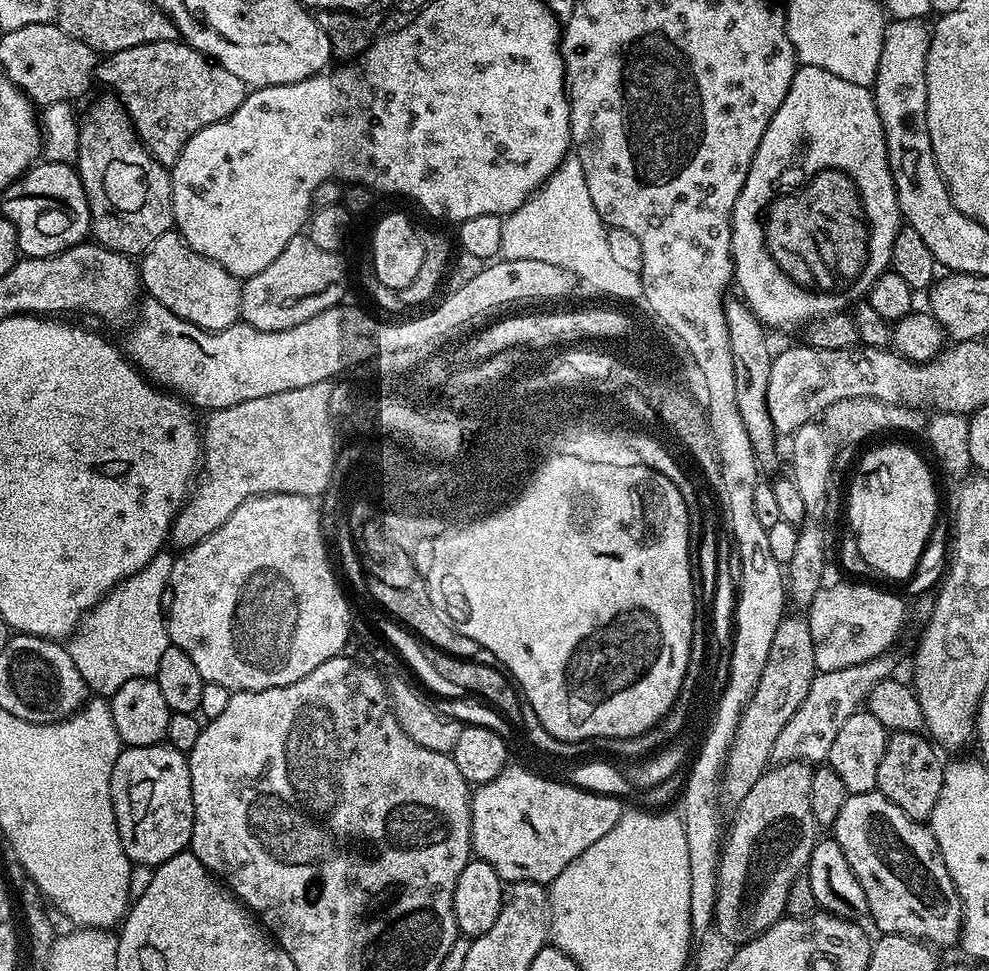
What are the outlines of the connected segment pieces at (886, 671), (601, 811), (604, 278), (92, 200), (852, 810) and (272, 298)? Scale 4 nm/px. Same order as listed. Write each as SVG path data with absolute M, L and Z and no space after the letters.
M887 651L866 662L858 662L858 666L846 666L842 670L829 672L817 671L810 691L806 693L806 698L802 698L802 706L794 710L794 718L782 726L782 734L778 734L778 739L774 741L772 760L776 764L788 764L791 760L827 761L830 746L834 746L834 738L838 730L842 730L846 718L861 711L878 682L893 679L897 675L896 660L892 655L891 651Z
M512 762L503 768L498 774L498 778L479 785L472 792L472 851L475 859L490 862L490 866L494 866L494 870L500 875L501 880L505 882L532 880L536 884L548 886L551 885L554 878L558 878L558 874L562 874L562 870L566 870L566 866L570 866L570 862L574 862L574 858L578 858L578 854L582 854L582 850L590 850L590 846L594 846L594 842L598 842L598 838L602 838L606 834L610 834L610 830L614 830L622 811L620 803L621 801L617 797L586 792L564 780L563 782L560 780L547 780L546 777L539 776L538 773L531 772L530 769L523 768L522 765Z
M569 154L560 168L537 188L536 193L518 210L503 217L500 256L505 260L534 258L534 262L551 262L572 272L577 281L585 280L596 292L616 300L637 300L644 295L638 272L622 270L610 254L606 243L608 228L590 202L582 162Z
M104 94L101 100L96 100L88 108L88 113L79 117L80 133L78 134L78 158L75 162L75 169L80 173L80 181L86 190L86 198L90 206L90 236L95 243L101 244L103 248L108 248L111 252L120 252L123 256L139 257L154 242L154 238L162 238L173 227L172 223L172 178L169 169L165 165L159 164L153 156L148 153L147 148L140 143L140 138L136 134L136 127L132 124L132 119L128 116L128 111L124 105L116 99L115 95Z
M878 791L849 794L838 810L838 818L830 826L831 835L842 846L850 870L862 882L866 890L868 916L881 929L881 933L890 936L912 936L915 940L925 941L933 946L940 944L955 945L960 938L962 927L962 909L954 882L942 862L938 842L927 823L910 818Z
M306 234L290 238L286 250L258 274L243 281L240 293L240 315L243 323L254 326L259 332L290 330L310 322L322 310L335 308L345 299L344 291L348 288L348 272L344 269L341 257L330 250L322 250Z

